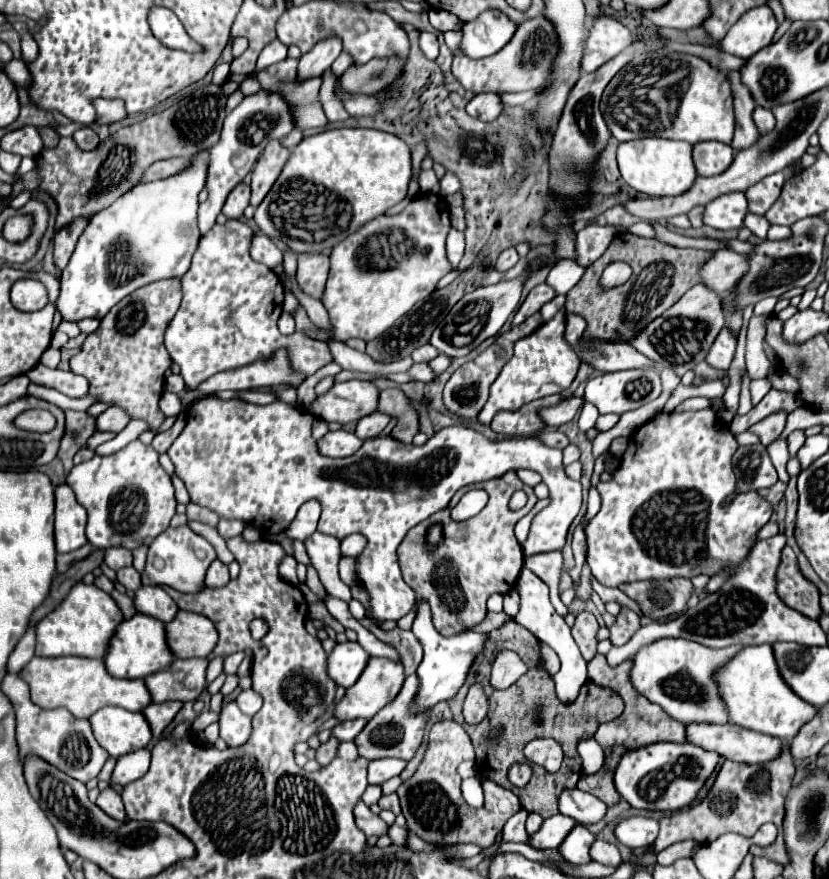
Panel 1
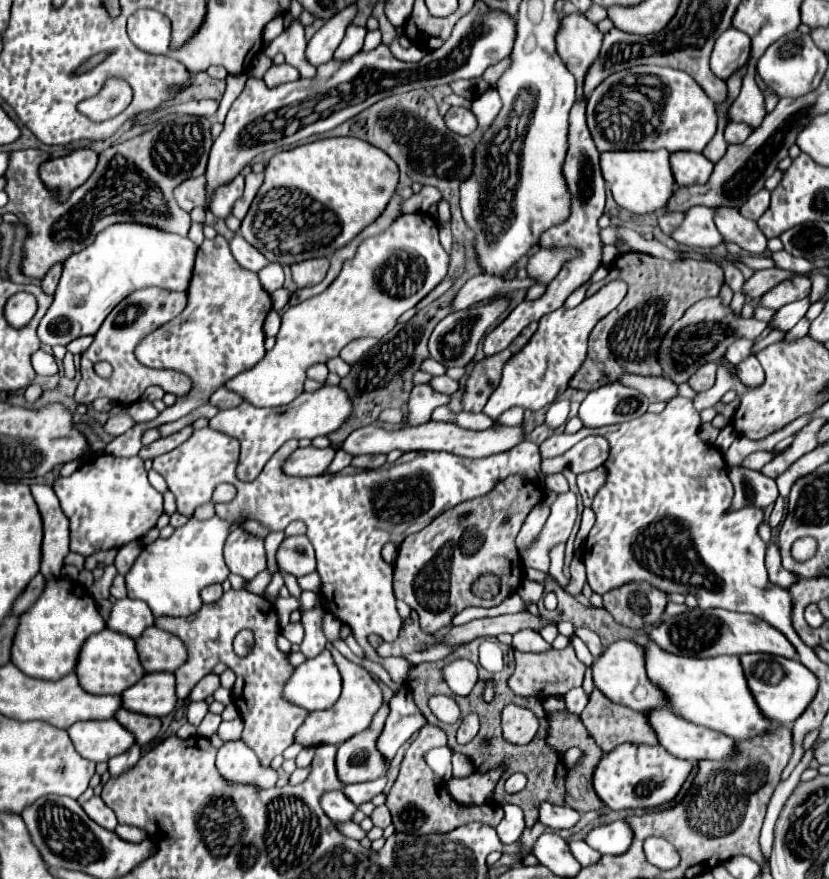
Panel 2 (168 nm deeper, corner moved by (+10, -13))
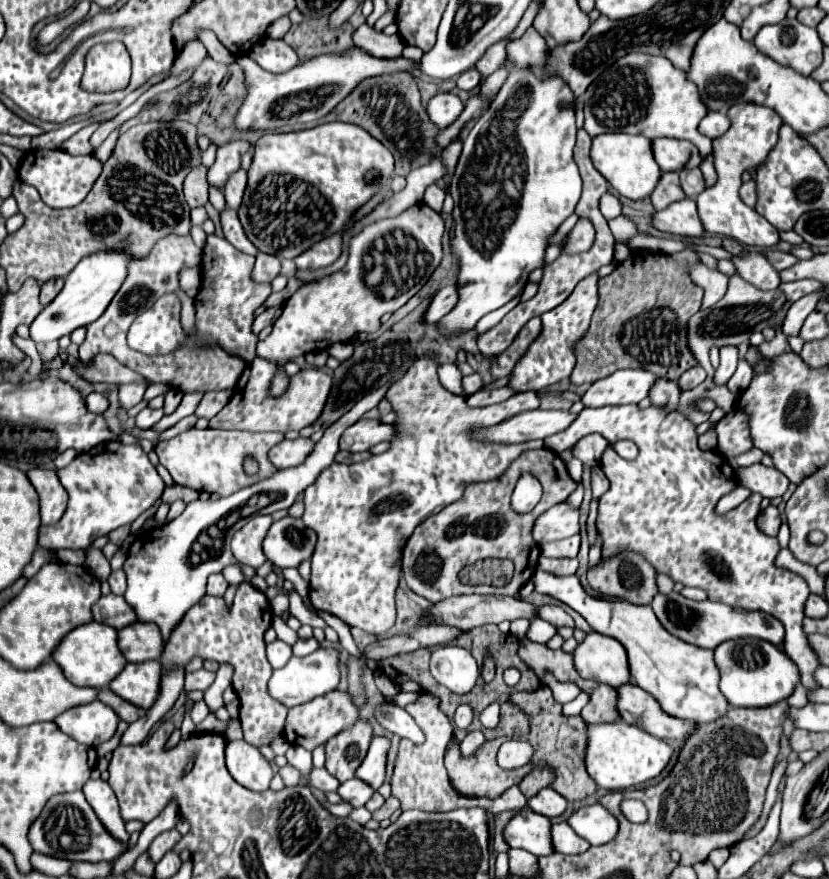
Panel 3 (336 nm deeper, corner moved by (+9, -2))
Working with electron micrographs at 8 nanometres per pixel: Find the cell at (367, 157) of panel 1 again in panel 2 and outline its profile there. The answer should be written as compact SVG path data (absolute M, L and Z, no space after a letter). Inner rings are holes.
M357 137L319 139L289 151L279 151L267 161L263 175L265 181L259 187L249 213L241 221L239 231L245 241L259 249L271 263L281 265L293 265L315 257L331 257L385 211L399 181L399 169L393 159Z

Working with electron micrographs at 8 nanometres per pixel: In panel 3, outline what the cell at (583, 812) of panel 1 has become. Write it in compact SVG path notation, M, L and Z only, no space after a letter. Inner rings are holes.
M542 788L532 800L528 800L528 806L542 814L542 816L548 816L548 818L554 818L554 816L560 816L564 814L568 802L564 796L560 796L554 788Z

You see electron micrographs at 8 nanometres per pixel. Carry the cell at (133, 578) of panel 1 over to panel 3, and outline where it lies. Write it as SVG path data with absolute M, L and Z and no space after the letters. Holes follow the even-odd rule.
M114 570L108 576L108 584L110 584L114 594L124 594L126 592L126 574L124 574L124 570Z

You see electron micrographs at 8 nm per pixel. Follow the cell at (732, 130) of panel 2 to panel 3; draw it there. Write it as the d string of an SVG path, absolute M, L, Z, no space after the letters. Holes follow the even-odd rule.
M710 112L702 122L700 122L700 132L708 138L718 138L722 136L722 132L726 132L726 128L730 128L730 120L726 114L722 112Z

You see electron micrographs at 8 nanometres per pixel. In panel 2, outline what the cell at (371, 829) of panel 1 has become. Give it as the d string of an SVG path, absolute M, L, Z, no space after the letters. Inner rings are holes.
M327 791L321 795L321 807L333 821L349 821L355 813L355 805L345 799L343 791Z

